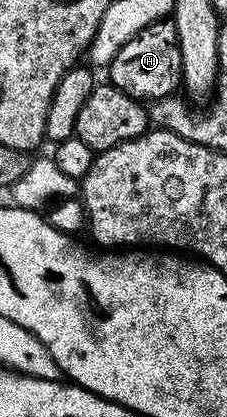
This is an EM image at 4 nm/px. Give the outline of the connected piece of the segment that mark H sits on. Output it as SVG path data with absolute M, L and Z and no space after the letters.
M166 18L151 22L149 26L143 26L143 30L139 30L139 34L135 34L135 38L127 38L127 42L123 42L119 54L115 54L115 58L111 58L107 72L109 72L108 83L117 91L127 94L130 101L152 102L164 96L174 95L182 87L182 83L179 34L175 30L172 19Z

